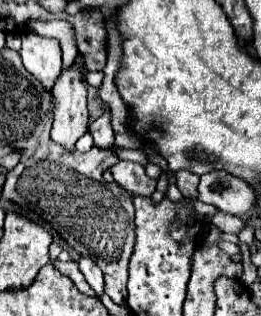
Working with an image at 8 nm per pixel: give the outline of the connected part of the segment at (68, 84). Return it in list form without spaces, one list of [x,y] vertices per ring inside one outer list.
[[[81,62],[61,70],[53,86],[53,96],[57,108],[51,138],[73,150],[75,142],[87,132],[87,82]]]

